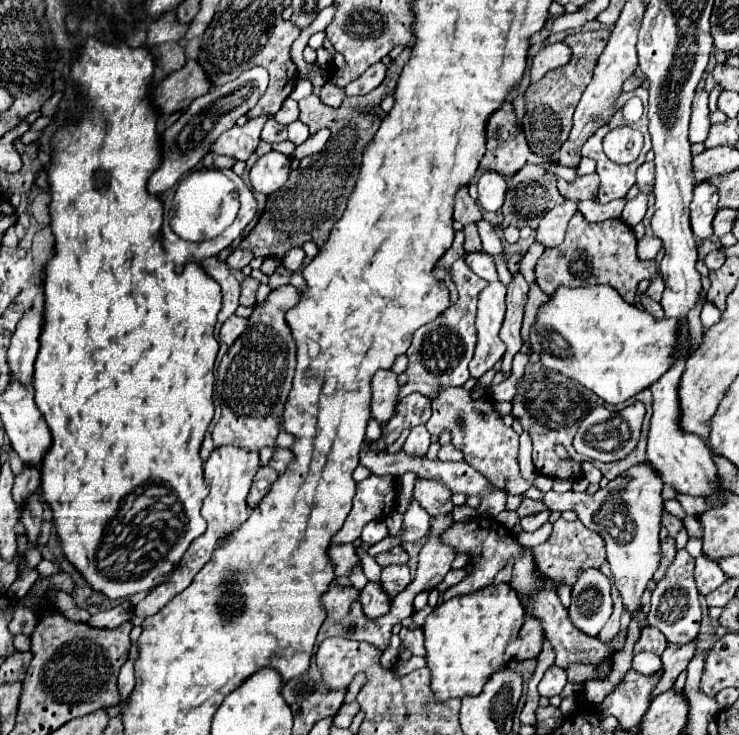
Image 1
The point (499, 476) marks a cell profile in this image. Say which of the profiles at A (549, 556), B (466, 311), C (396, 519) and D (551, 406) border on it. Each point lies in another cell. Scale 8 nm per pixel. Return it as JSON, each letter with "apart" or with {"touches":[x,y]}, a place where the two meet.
{"A":"apart","B":{"touches":[446,388]},"C":"apart","D":{"touches":[547,476]}}

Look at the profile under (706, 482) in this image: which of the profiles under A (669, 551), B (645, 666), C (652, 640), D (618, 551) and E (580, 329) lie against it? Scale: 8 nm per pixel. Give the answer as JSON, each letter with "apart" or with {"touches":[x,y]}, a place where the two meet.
{"A":"apart","B":"apart","C":"apart","D":{"touches":[655,472]},"E":{"touches":[665,371]}}

